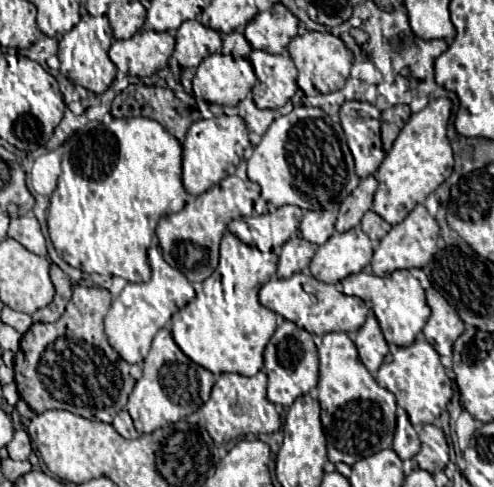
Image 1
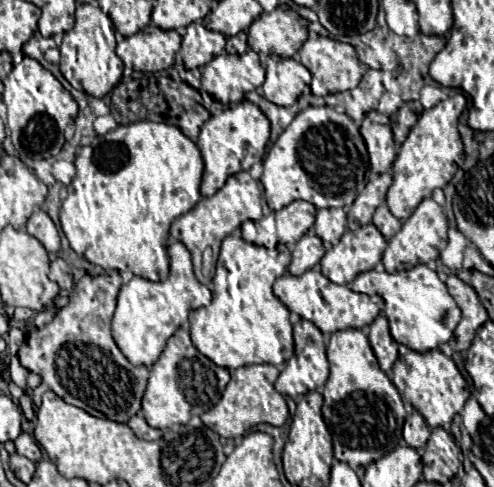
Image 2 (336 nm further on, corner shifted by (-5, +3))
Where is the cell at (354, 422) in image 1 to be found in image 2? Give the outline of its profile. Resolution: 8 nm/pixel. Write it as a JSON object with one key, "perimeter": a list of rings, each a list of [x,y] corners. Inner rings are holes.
{"perimeter":[[[340,330],[328,342],[330,378],[324,386],[322,414],[332,434],[334,456],[350,468],[368,466],[392,452],[402,440],[406,410],[396,386],[380,370],[368,338],[360,330]]]}

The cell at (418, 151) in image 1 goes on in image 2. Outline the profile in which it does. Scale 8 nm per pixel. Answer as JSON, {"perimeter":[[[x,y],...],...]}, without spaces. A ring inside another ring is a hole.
{"perimeter":[[[464,94],[448,96],[434,108],[422,112],[406,142],[400,146],[396,162],[392,166],[394,184],[388,190],[388,208],[396,218],[406,220],[424,198],[430,198],[436,188],[444,188],[456,174],[464,159],[464,146],[458,134],[458,122],[466,106]]]}

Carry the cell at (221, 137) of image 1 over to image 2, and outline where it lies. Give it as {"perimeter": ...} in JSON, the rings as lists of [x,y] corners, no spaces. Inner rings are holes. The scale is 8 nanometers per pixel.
{"perimeter":[[[248,100],[232,104],[222,114],[206,120],[196,142],[204,158],[204,178],[200,188],[202,196],[212,196],[216,190],[224,186],[228,176],[240,170],[250,170],[258,158],[262,162],[268,140],[270,140],[270,122],[266,114]]]}

